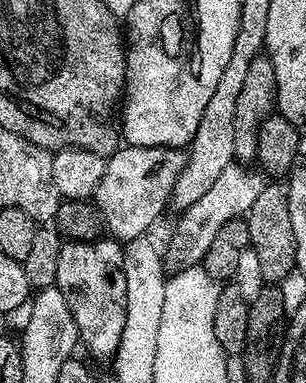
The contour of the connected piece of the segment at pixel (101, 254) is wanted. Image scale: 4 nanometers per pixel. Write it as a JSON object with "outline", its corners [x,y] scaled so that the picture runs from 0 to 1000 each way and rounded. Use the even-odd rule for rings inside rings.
{"outline":[[[373,621],[320,627],[219,627],[186,674],[186,726],[176,749],[212,768],[239,841],[252,841],[268,906],[284,906],[324,940],[359,943],[395,903],[412,830],[408,715],[402,645]]]}

